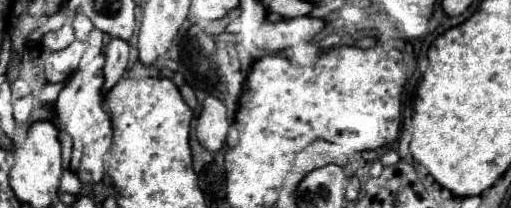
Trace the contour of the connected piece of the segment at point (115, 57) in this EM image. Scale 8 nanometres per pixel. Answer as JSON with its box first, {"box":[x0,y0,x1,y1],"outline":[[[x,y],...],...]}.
{"box":[101,38,129,96],"outline":[[[113,38],[105,50],[105,66],[103,66],[103,76],[105,84],[101,88],[101,96],[105,96],[127,72],[127,62],[129,62],[129,42]]]}

